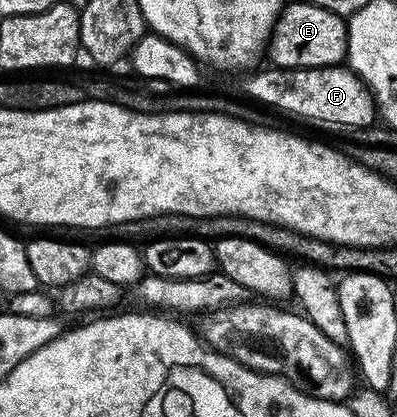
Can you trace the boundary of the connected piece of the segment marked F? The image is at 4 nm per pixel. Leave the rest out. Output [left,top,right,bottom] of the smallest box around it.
[244,66,378,129]

